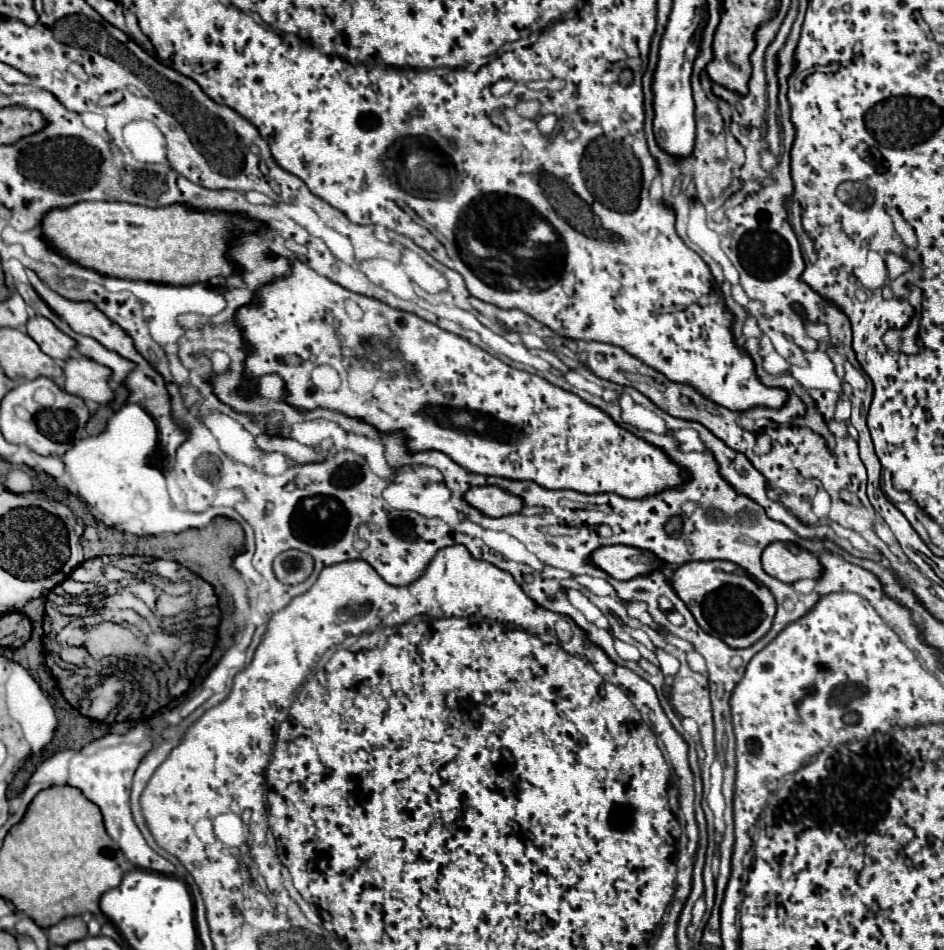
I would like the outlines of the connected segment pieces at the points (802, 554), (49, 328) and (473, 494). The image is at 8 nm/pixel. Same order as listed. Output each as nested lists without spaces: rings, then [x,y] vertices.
[[[790,542],[770,544],[762,554],[762,566],[770,576],[786,584],[794,584],[802,578],[818,580],[824,572],[820,560],[812,552]]]
[[[36,316],[28,320],[26,324],[28,336],[42,346],[46,354],[50,354],[54,360],[68,360],[72,356],[72,350],[76,348],[76,340],[66,336],[62,330],[58,330],[48,318]]]
[[[480,486],[466,492],[466,500],[482,510],[486,516],[500,518],[508,514],[516,514],[524,508],[524,500],[520,496],[514,496],[500,486]]]

